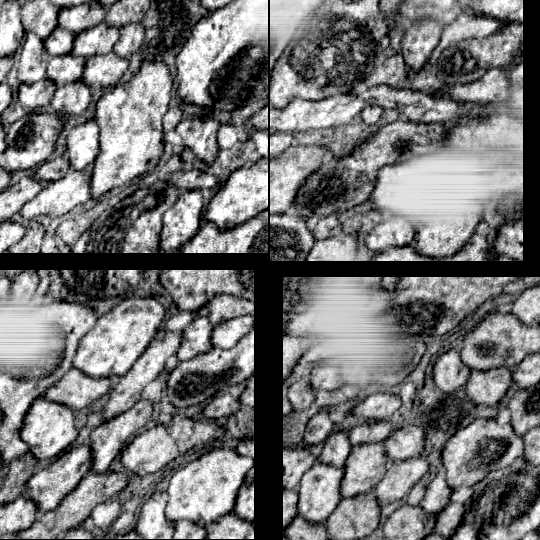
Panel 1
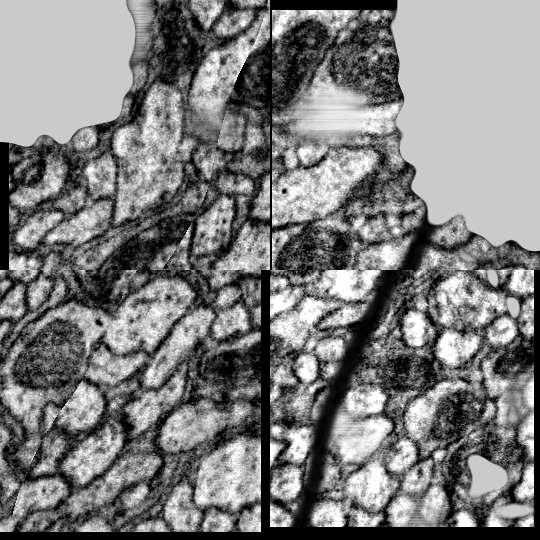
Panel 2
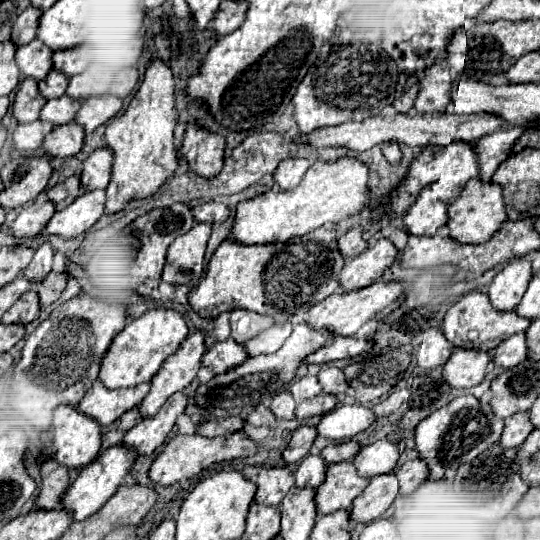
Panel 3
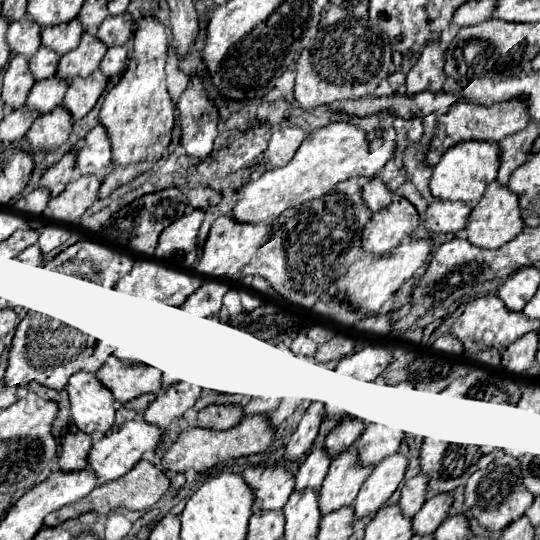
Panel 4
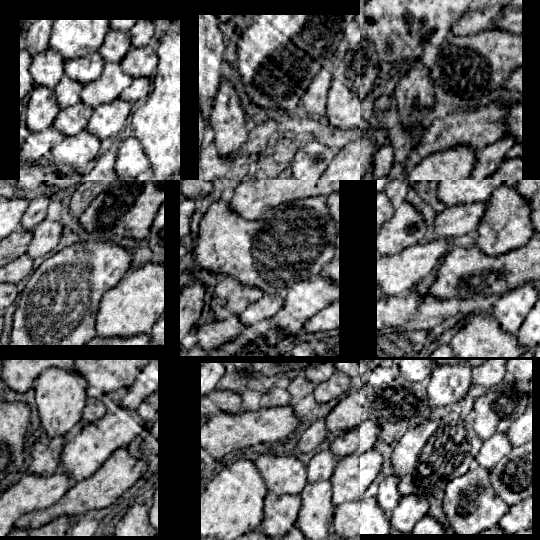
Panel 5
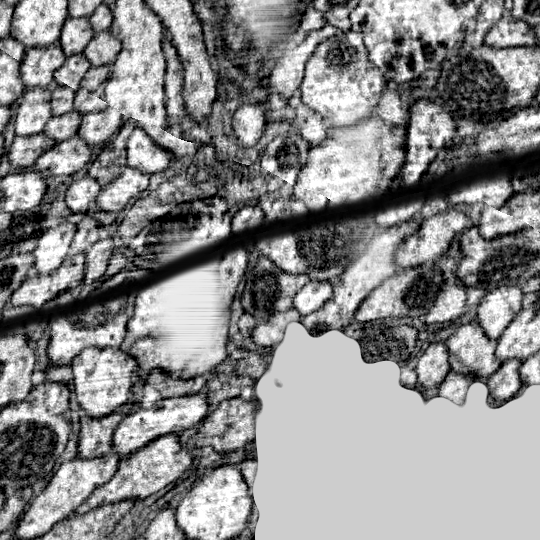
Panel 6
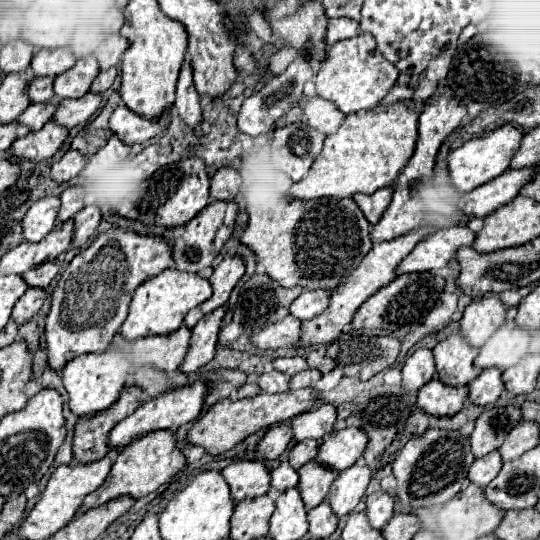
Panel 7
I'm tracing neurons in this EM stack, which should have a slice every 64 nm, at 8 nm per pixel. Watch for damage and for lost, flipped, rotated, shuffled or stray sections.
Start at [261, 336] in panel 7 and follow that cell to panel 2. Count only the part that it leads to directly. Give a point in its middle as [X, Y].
[234, 322]

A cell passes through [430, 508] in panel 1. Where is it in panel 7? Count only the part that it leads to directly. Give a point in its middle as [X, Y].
[380, 506]

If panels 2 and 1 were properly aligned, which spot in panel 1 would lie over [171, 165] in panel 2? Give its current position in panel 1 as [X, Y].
[156, 128]

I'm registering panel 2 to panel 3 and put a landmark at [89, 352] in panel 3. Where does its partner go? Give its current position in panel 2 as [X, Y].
[83, 346]

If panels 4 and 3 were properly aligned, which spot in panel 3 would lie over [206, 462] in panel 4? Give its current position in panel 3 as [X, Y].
[200, 465]

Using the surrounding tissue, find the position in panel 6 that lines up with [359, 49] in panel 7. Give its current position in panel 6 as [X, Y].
[346, 53]

